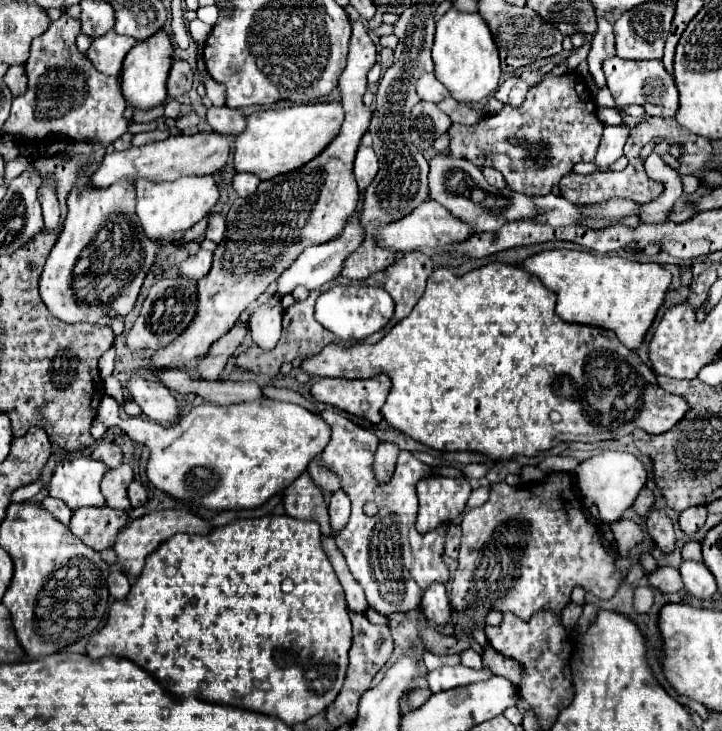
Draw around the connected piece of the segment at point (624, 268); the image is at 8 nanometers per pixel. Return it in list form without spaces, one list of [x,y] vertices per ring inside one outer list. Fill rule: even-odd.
[[[578,250],[540,252],[526,258],[522,268],[536,274],[544,286],[556,292],[556,312],[562,320],[612,330],[630,350],[638,350],[644,342],[672,280],[672,274],[660,264],[642,264],[618,254],[596,256]]]

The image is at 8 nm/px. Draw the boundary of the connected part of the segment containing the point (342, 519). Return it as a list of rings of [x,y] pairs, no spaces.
[[[342,490],[334,492],[328,504],[328,512],[330,512],[330,526],[332,526],[332,534],[338,534],[348,518],[350,518],[350,500],[346,498],[346,494]]]

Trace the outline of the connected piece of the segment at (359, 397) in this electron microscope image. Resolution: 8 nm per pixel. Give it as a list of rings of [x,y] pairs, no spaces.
[[[378,374],[368,380],[344,380],[344,378],[322,378],[312,384],[312,396],[318,402],[330,404],[344,412],[362,416],[374,424],[382,420],[380,408],[390,392],[390,378]]]

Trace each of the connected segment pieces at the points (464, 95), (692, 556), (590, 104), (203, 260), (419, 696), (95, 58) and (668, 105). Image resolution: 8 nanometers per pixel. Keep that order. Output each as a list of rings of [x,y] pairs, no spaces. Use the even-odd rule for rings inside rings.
[[[454,6],[436,22],[436,38],[432,48],[438,80],[450,90],[452,98],[462,104],[480,104],[484,98],[494,94],[500,80],[500,58],[494,44],[492,32],[484,18],[474,12],[460,12]]]
[[[688,542],[682,548],[682,558],[684,560],[702,560],[702,546],[700,546],[700,542]]]
[[[570,72],[570,74],[546,78],[538,86],[530,88],[522,106],[518,106],[518,108],[516,106],[504,106],[498,114],[486,116],[474,126],[452,124],[448,134],[452,138],[450,154],[454,158],[466,158],[480,168],[484,168],[484,166],[496,168],[496,170],[502,172],[506,184],[512,190],[522,192],[526,196],[542,196],[542,194],[550,194],[552,186],[556,186],[566,172],[570,174],[572,166],[576,162],[592,162],[594,160],[598,144],[600,144],[602,130],[604,130],[604,124],[596,116],[596,102],[592,100],[592,96],[590,96],[586,84],[582,82],[582,78],[576,72]],[[508,136],[522,138],[524,142],[514,146],[506,140]]]
[[[200,248],[198,254],[190,256],[188,260],[184,260],[180,264],[180,276],[200,280],[200,278],[204,278],[210,272],[210,266],[212,266],[212,252]]]
[[[420,689],[412,690],[408,694],[408,704],[412,710],[420,708],[432,695],[430,689]]]
[[[114,30],[96,38],[88,50],[88,60],[94,64],[94,68],[102,74],[120,76],[122,62],[128,50],[136,44],[130,36],[120,36]]]
[[[614,56],[604,62],[604,74],[606,74],[608,88],[618,106],[638,104],[644,108],[648,116],[658,116],[658,118],[668,118],[678,112],[678,90],[676,90],[674,78],[672,74],[666,72],[660,60],[634,62],[634,60],[624,60]]]

